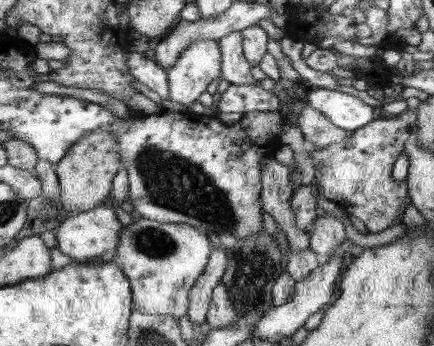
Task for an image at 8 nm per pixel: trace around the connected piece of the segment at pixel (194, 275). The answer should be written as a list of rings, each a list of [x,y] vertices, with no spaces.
[[[144,216],[134,221],[132,225],[124,228],[118,242],[118,254],[113,261],[121,261],[124,273],[132,281],[133,300],[138,309],[144,314],[170,314],[175,318],[181,318],[188,314],[188,307],[191,305],[191,290],[198,278],[206,270],[210,262],[213,246],[206,233],[200,229],[193,228],[187,224],[168,222],[161,224],[155,220],[149,220]]]

